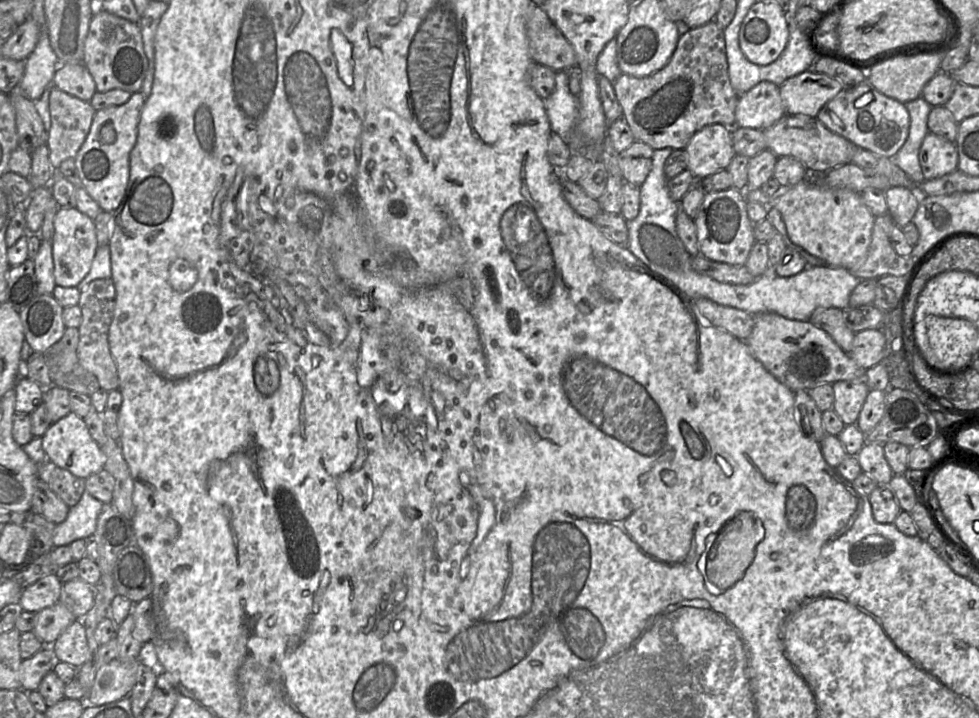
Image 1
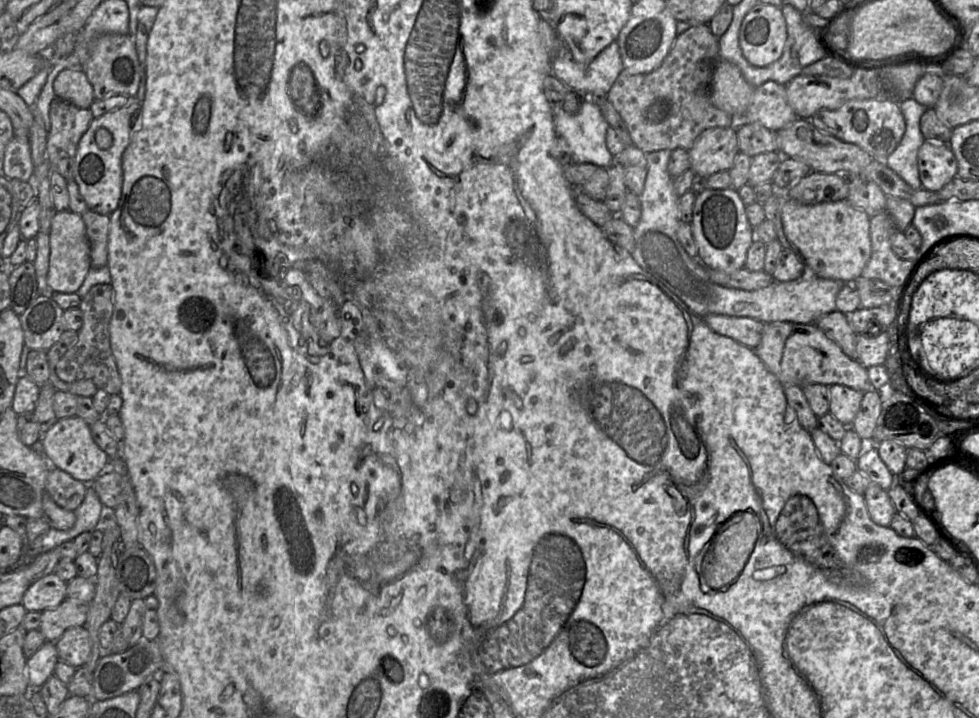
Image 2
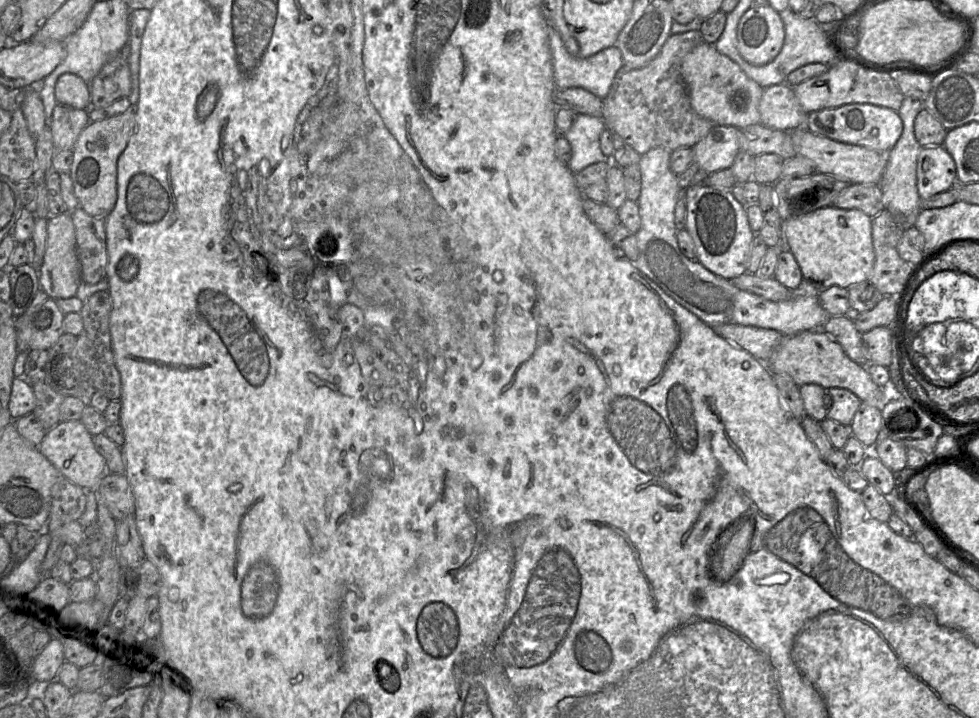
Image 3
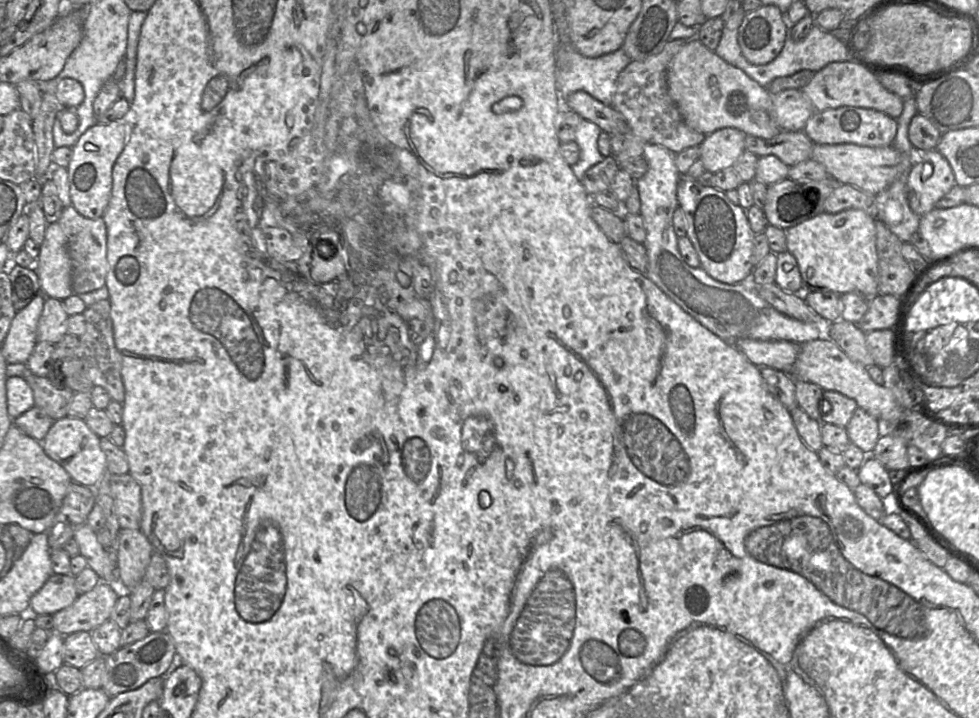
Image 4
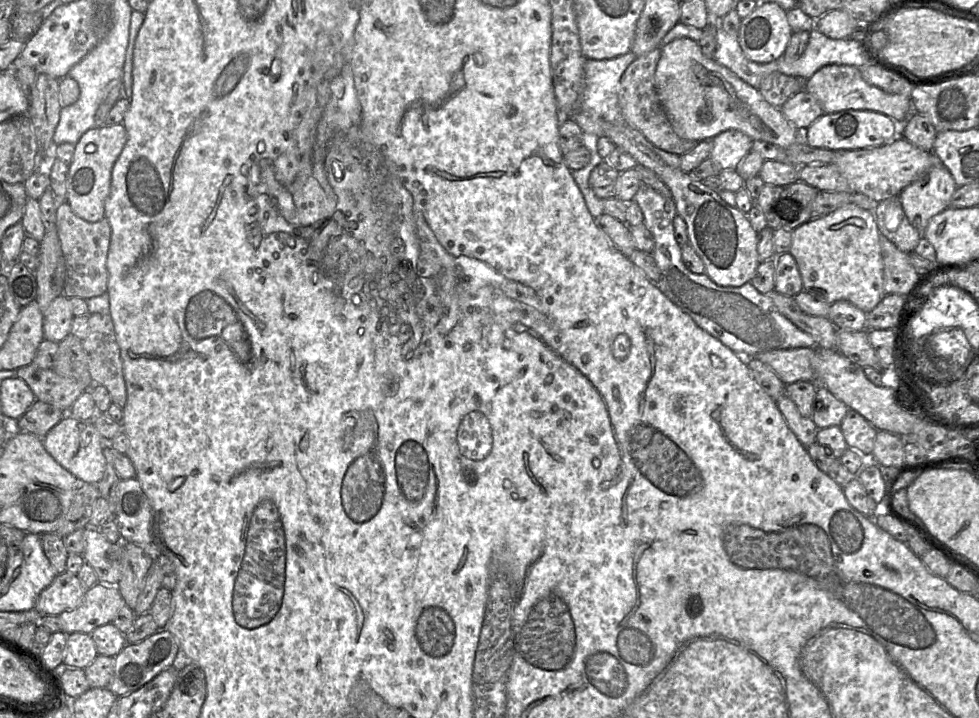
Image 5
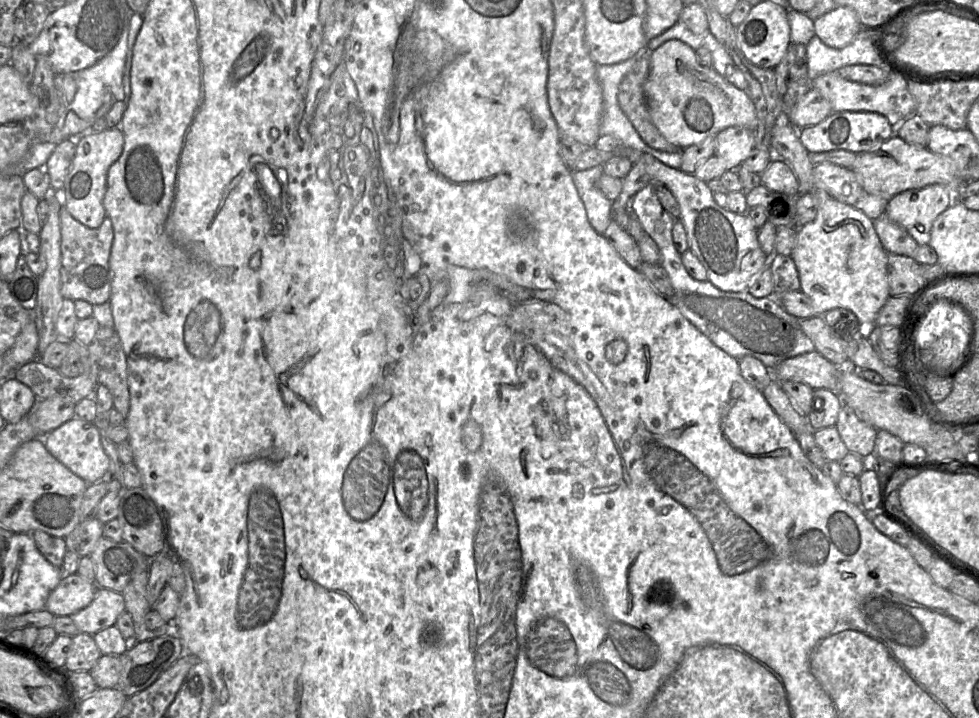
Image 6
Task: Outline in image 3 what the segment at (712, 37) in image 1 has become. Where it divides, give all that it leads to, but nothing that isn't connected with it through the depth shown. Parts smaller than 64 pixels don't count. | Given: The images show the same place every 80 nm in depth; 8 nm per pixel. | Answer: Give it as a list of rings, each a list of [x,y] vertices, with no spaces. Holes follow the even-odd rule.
[[[697,28],[671,34],[659,53],[643,67],[630,68],[624,64],[603,99],[602,119],[606,129],[621,136],[640,155],[656,147],[666,148],[670,152],[693,148],[704,138],[715,124],[691,107],[680,69],[684,57],[701,42],[703,38]]]

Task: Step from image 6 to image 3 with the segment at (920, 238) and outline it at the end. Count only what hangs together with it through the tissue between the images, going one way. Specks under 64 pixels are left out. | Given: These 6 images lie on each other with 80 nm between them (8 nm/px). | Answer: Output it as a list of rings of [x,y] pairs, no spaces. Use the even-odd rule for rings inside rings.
[[[943,145],[921,148],[917,159],[916,179],[921,200],[946,192],[957,182],[955,162]]]

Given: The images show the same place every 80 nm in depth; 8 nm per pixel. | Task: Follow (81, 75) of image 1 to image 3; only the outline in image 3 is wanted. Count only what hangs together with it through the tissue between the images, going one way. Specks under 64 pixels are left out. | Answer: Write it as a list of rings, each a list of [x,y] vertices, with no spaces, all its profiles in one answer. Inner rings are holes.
[[[64,73],[56,81],[55,97],[59,104],[75,109],[86,109],[90,101],[90,90],[78,75]]]

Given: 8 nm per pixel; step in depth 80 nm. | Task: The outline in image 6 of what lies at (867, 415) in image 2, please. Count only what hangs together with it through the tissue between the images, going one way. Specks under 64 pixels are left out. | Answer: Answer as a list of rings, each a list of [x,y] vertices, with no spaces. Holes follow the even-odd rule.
[[[842,405],[835,427],[849,452],[864,460],[876,456],[875,440],[878,430],[859,419],[850,406]]]

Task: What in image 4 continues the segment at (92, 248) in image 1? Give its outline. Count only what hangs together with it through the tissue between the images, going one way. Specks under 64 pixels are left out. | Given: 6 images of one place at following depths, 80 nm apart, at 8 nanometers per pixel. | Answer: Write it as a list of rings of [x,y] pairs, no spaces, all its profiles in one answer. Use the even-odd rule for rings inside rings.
[[[58,222],[47,225],[36,267],[39,293],[61,301],[74,294],[67,240]]]

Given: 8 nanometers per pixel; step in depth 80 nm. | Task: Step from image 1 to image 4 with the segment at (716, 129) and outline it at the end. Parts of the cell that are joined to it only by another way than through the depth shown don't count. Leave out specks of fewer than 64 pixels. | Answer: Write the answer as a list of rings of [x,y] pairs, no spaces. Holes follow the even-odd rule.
[[[732,127],[721,128],[706,135],[699,145],[699,159],[705,170],[715,173],[732,168],[745,151],[745,137],[746,134]]]

